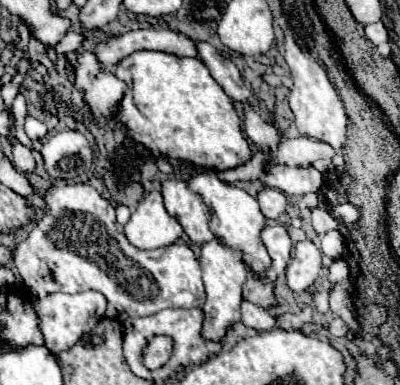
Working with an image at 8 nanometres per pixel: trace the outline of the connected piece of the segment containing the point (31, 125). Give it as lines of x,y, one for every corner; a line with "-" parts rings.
28,116
26,118
26,134
30,140
42,140
46,136
46,124

